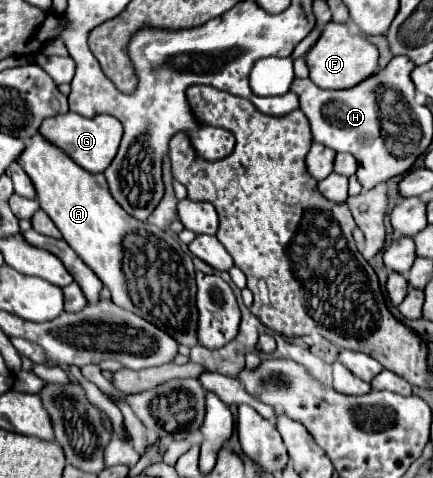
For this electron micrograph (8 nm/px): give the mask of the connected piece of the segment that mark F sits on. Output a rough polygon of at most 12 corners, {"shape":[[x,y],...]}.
{"shape":[[329,22],[307,52],[315,86],[351,88],[375,74],[375,44]]}

